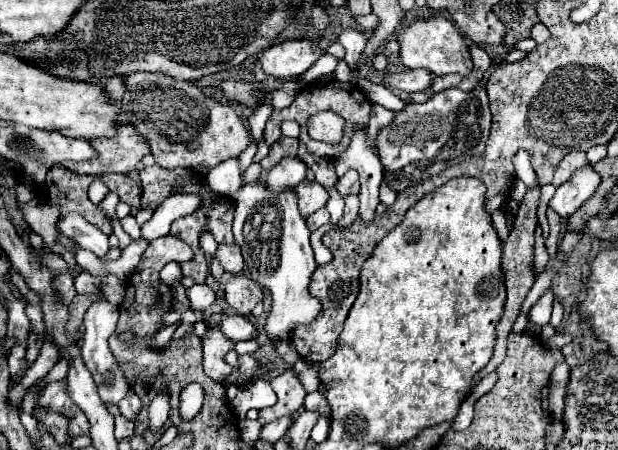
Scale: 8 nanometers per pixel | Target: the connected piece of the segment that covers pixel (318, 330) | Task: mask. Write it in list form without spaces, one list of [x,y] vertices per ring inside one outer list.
[[[433,178],[429,182],[423,182],[423,184],[417,184],[417,186],[411,186],[411,188],[403,190],[403,192],[399,192],[393,206],[385,206],[383,202],[379,202],[375,218],[371,222],[363,222],[357,216],[357,220],[349,228],[337,228],[337,230],[331,230],[329,234],[323,236],[323,244],[331,250],[333,260],[329,264],[325,264],[325,266],[319,266],[319,270],[313,274],[313,284],[311,284],[313,296],[321,300],[323,310],[321,310],[317,322],[313,322],[309,326],[303,326],[303,328],[297,328],[291,334],[291,342],[295,344],[295,348],[297,348],[297,352],[299,352],[299,356],[303,360],[323,362],[325,358],[329,358],[333,354],[333,350],[337,346],[337,338],[339,338],[339,334],[343,330],[343,322],[345,322],[355,298],[359,296],[361,264],[369,258],[369,254],[373,252],[377,242],[381,238],[385,238],[389,234],[389,230],[393,230],[403,220],[405,212],[411,206],[415,206],[425,194],[429,194],[433,188],[439,186],[439,180],[441,178]]]

